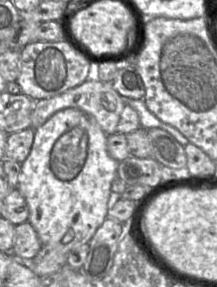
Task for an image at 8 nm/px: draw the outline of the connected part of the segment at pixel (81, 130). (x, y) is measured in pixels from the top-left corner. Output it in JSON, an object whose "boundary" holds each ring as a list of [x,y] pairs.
{"boundary":[[[67,108],[53,114],[44,124],[34,129],[33,144],[27,158],[21,163],[21,171],[19,174],[19,182],[17,190],[25,198],[29,209],[28,222],[33,226],[42,245],[53,247],[55,250],[60,250],[65,254],[74,246],[79,246],[84,243],[89,243],[97,229],[103,224],[108,217],[108,209],[113,201],[113,193],[111,191],[111,183],[117,177],[118,164],[107,151],[107,134],[95,123],[92,118],[89,118],[82,111],[75,108]]]}

